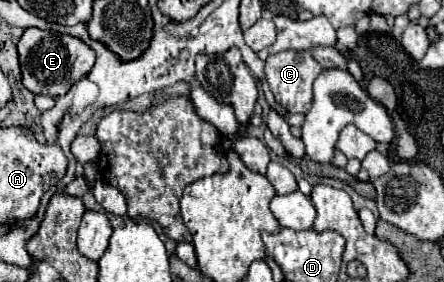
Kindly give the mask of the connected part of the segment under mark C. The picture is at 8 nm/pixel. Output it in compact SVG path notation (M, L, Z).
M282 51L266 59L266 81L276 97L276 103L282 105L288 113L308 113L312 105L312 83L322 65L308 53Z

